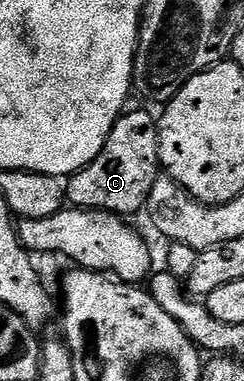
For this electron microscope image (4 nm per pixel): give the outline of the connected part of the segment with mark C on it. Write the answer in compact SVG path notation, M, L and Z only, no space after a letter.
M127 110L118 116L114 123L112 133L100 149L100 153L94 160L75 171L65 180L66 201L71 208L84 211L108 211L111 215L119 217L131 217L137 211L141 212L148 201L148 193L152 193L152 185L156 185L160 174L158 162L158 119L150 116L146 111Z

